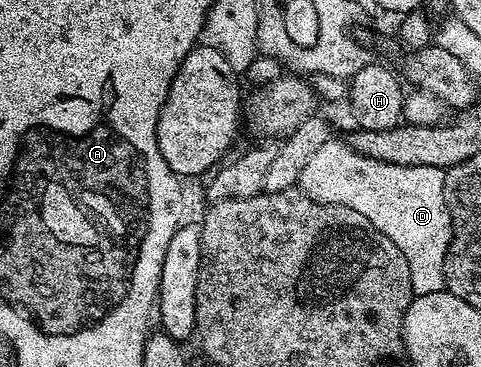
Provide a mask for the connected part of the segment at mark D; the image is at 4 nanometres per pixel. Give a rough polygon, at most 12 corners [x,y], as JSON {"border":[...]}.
{"border":[[331,138],[298,187],[370,218],[416,296],[445,291],[445,169]]}

